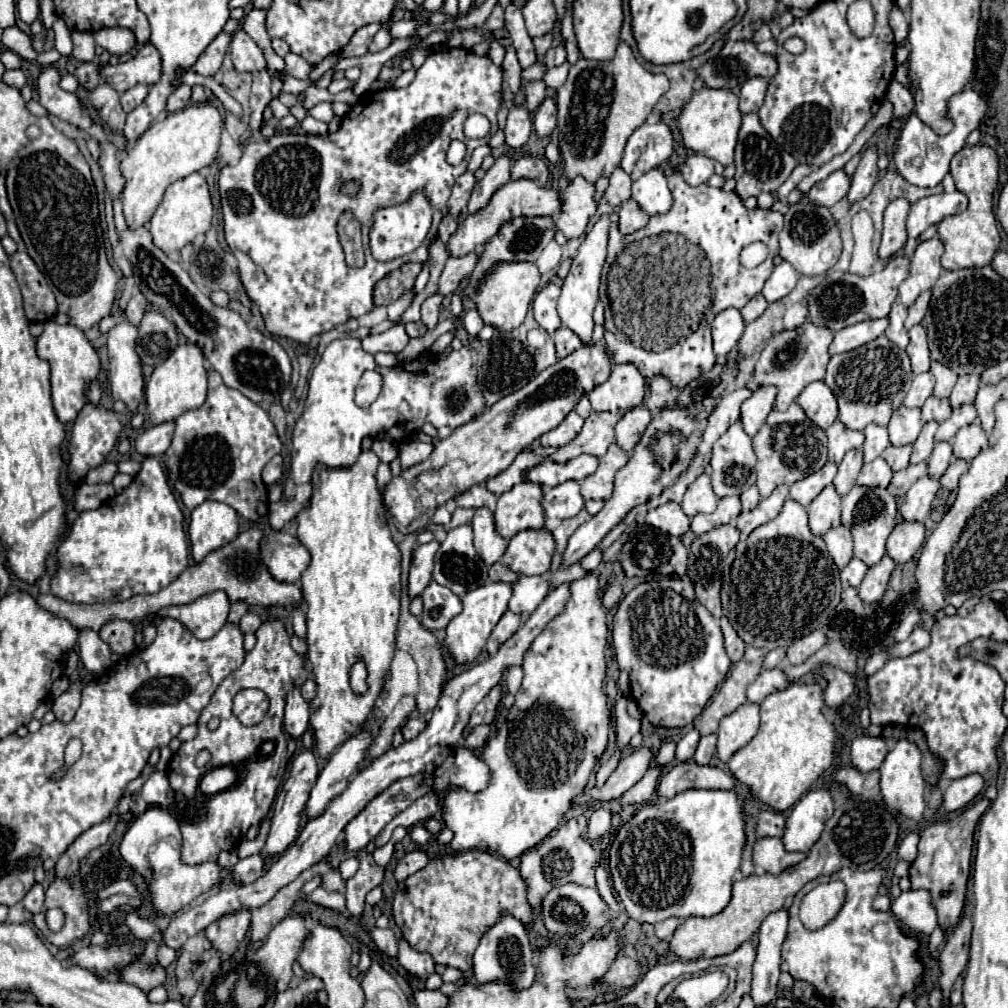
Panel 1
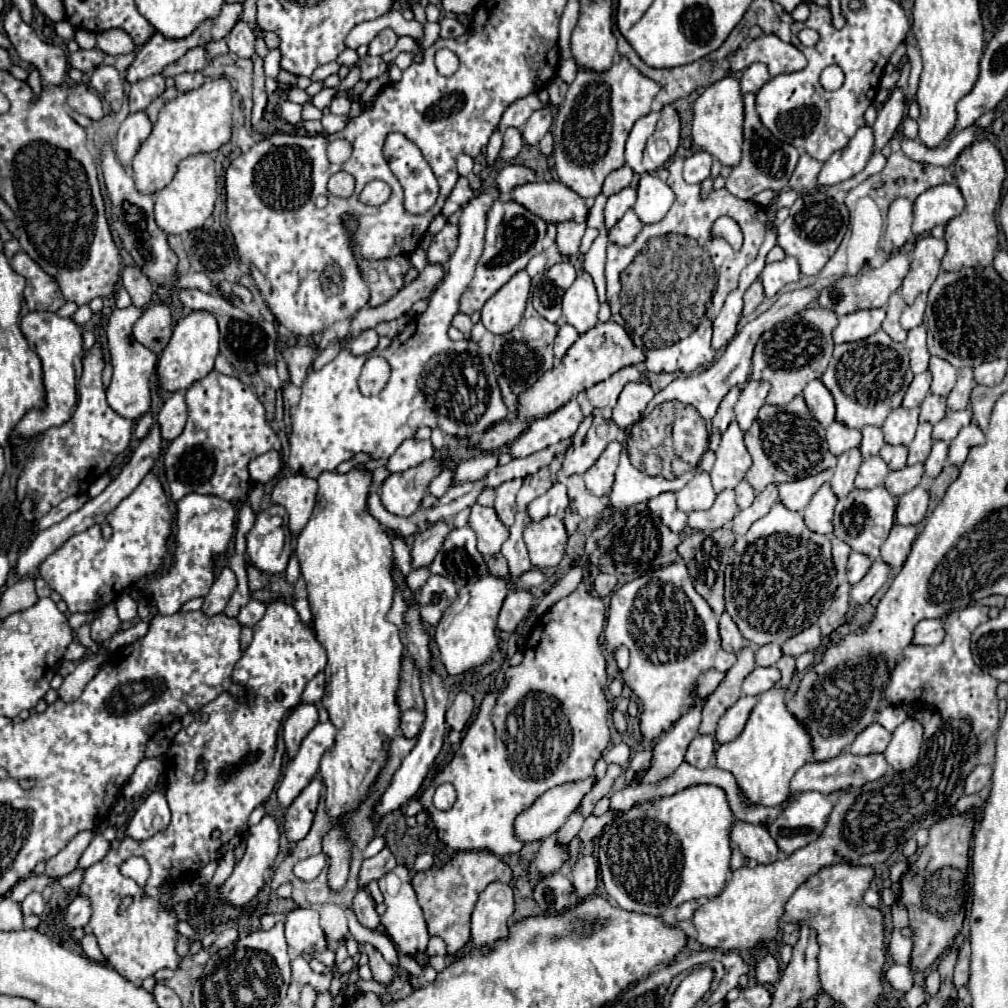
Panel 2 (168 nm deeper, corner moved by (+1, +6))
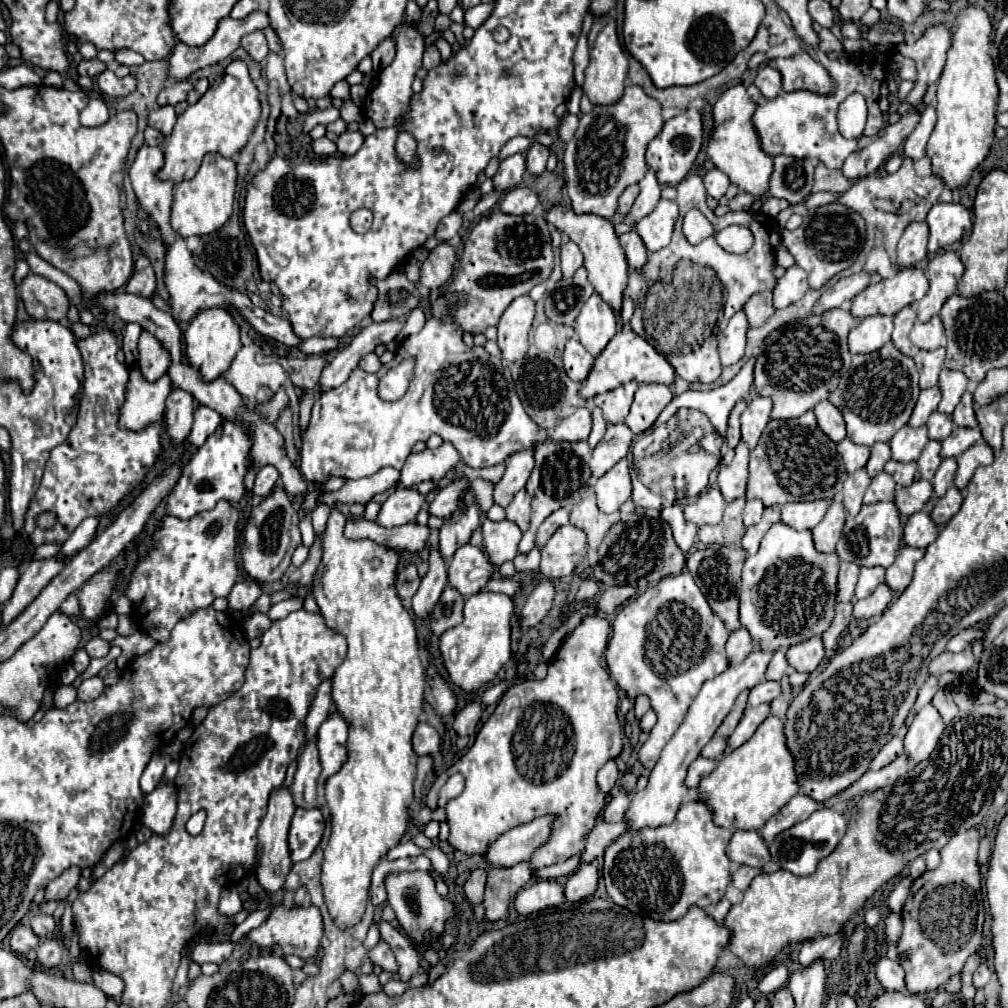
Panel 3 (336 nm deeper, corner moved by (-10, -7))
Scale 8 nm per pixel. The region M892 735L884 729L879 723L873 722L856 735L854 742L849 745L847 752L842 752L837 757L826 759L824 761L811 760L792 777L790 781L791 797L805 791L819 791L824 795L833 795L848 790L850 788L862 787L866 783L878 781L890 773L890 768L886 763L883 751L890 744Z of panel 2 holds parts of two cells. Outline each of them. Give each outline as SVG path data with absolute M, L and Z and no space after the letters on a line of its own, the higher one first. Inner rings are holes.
M873 722L856 735L854 742L847 748L847 752L861 756L883 754L890 744L891 737L887 729Z
M842 752L837 757L824 761L811 760L803 767L800 767L792 777L790 781L791 797L789 800L805 791L819 791L824 795L829 794L832 796L832 791L836 791L835 794L838 794L843 790L862 787L866 783L878 781L878 779L887 776L888 773L890 773L890 768L883 754L861 756L850 752Z

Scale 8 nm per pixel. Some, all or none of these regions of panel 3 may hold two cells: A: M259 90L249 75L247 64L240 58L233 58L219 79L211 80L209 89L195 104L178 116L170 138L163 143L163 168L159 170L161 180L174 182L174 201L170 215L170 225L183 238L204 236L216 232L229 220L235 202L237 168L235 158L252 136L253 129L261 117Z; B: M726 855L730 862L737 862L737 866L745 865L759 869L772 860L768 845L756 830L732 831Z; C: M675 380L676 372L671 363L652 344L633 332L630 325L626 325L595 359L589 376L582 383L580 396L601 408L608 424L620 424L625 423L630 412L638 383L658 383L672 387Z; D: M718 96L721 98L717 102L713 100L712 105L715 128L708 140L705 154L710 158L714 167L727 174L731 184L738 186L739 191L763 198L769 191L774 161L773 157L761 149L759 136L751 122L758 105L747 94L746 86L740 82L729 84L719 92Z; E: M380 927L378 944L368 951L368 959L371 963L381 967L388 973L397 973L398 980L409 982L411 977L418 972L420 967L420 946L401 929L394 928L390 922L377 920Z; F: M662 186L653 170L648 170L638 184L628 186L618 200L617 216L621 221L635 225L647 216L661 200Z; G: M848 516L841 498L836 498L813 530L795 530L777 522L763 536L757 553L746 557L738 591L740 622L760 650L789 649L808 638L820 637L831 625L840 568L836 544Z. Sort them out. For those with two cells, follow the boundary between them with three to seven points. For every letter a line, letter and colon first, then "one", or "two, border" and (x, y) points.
A: two, border (234, 158), (226, 157), (218, 151), (209, 152), (191, 177), (174, 184)
B: one
C: two, border (638, 382), (634, 380), (626, 381), (603, 393), (597, 393), (589, 400)
D: one
E: two, border (381, 940), (389, 946), (395, 956), (398, 964), (396, 972)
F: two, border (638, 184), (639, 190), (636, 197), (629, 211), (621, 218)
G: two, border (811, 531), (813, 545), (819, 551), (825, 553), (835, 552)

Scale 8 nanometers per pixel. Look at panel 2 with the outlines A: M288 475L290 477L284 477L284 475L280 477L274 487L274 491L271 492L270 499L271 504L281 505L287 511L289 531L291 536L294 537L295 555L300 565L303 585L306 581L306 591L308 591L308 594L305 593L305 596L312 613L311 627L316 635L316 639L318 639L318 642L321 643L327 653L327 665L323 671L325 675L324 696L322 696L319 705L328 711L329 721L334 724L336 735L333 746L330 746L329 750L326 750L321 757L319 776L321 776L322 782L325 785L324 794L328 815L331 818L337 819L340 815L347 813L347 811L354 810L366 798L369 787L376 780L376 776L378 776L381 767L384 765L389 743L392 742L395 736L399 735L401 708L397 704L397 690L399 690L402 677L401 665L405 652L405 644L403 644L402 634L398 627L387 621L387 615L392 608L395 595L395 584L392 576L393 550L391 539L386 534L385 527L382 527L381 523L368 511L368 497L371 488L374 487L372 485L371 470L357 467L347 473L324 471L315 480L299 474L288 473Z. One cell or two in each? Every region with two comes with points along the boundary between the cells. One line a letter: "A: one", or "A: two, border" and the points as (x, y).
A: two, border (316, 480), (316, 500), (311, 514), (294, 537)

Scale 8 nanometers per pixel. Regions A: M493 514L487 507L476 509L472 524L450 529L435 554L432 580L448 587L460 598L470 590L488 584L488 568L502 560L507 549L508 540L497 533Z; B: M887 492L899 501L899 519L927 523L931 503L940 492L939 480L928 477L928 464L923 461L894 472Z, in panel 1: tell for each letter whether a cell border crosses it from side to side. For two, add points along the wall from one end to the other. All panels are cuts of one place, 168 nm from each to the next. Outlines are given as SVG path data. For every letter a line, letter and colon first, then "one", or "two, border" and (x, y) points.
A: two, border (472, 524), (473, 548), (488, 567)
B: two, border (927, 476), (919, 478), (897, 499)

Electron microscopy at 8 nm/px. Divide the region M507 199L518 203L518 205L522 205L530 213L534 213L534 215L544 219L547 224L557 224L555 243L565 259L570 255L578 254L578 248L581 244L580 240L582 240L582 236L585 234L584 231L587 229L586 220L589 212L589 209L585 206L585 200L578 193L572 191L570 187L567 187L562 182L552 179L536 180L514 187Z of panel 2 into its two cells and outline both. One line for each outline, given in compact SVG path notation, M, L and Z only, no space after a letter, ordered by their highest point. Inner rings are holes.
M552 179L518 185L507 199L522 205L547 224L567 220L586 222L589 212L583 197L564 183Z
M574 220L561 221L557 223L557 237L555 243L559 252L566 259L570 255L578 254L580 240L587 229L586 222L575 222Z

